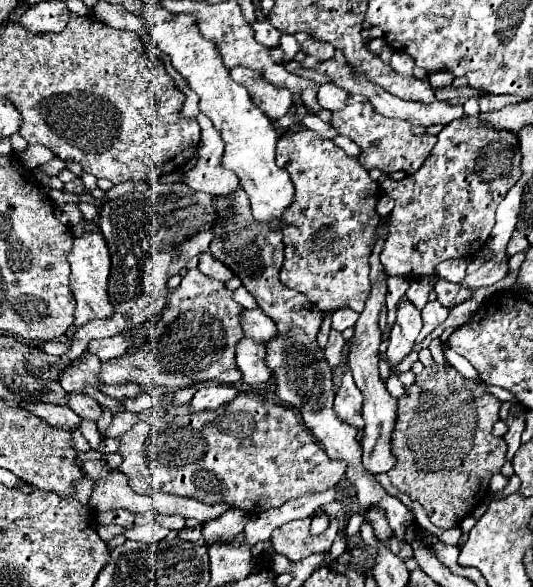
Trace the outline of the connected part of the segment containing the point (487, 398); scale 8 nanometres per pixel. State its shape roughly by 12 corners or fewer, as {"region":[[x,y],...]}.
{"region":[[450,363],[398,399],[392,485],[456,527],[506,463],[500,401]]}

